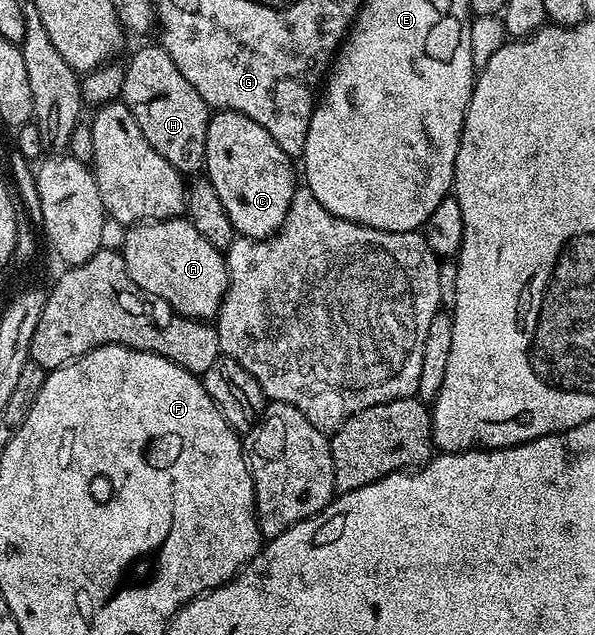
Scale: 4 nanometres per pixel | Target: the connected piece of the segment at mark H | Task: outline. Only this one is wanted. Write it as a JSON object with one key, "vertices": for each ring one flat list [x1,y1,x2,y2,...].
{"vertices":[[162,46,143,47,131,60,126,60,125,85,121,101,133,113,133,121,141,125,145,141,176,167,180,173,195,171,205,164,205,133,212,117,205,100,173,65,173,57]]}

